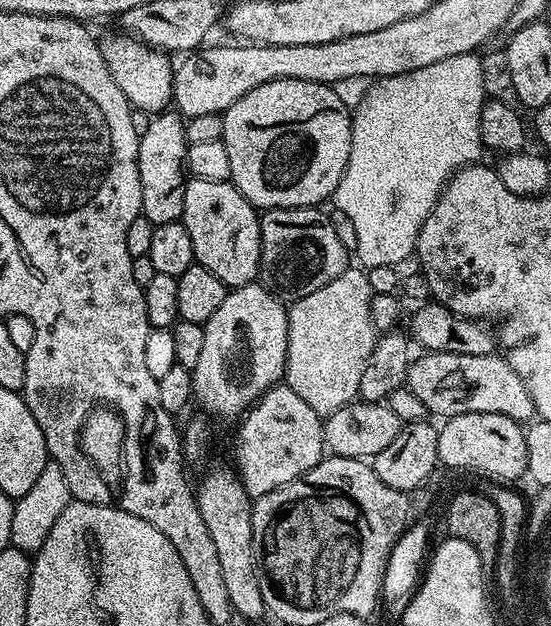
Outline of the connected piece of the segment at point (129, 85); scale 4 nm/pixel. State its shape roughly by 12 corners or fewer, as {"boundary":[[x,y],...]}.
{"boundary":[[122,31],[99,50],[132,107],[172,104],[173,61]]}

